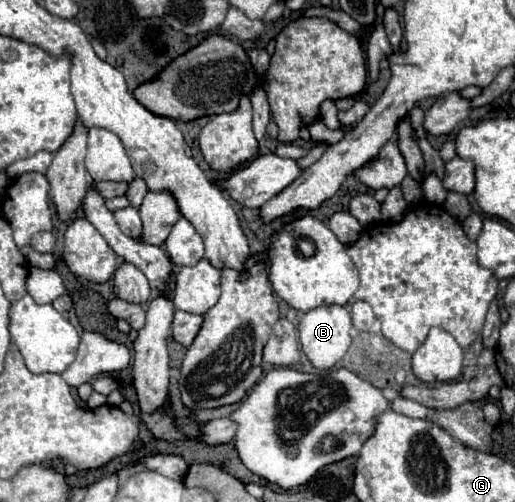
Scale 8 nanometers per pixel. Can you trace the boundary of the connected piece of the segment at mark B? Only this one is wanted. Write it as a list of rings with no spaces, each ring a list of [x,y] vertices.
[[[317,306],[309,310],[299,322],[299,340],[303,352],[311,360],[311,364],[319,370],[333,368],[349,350],[351,336],[349,336],[349,310],[345,306]]]

